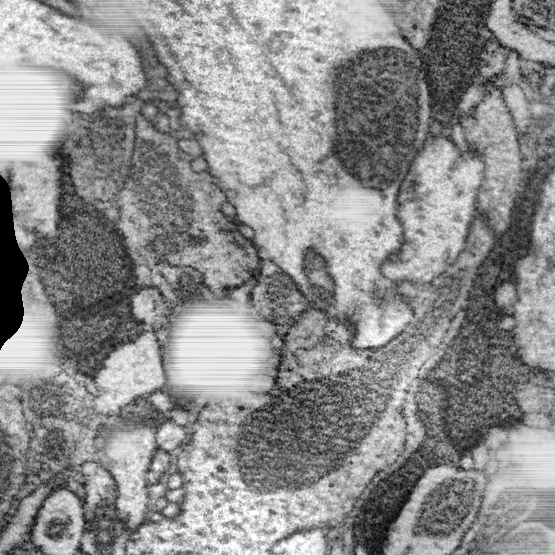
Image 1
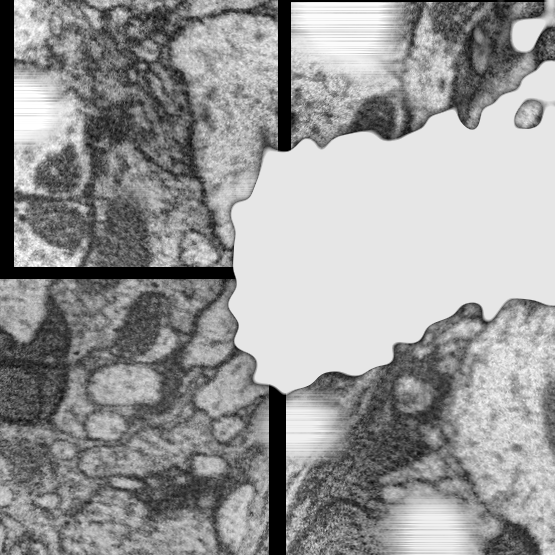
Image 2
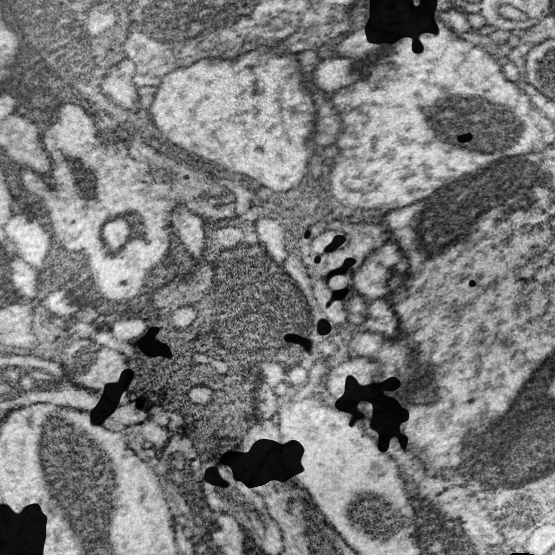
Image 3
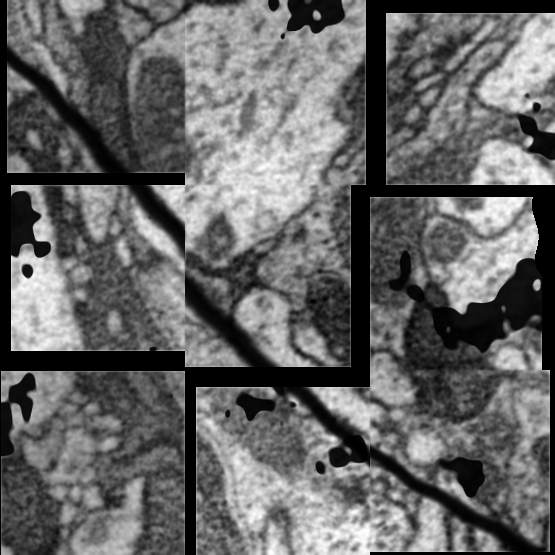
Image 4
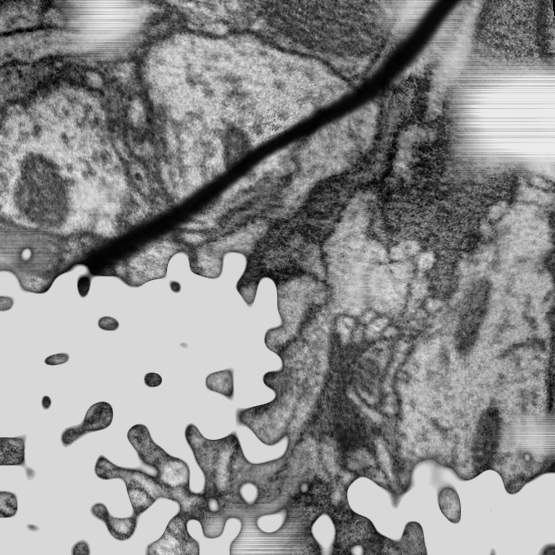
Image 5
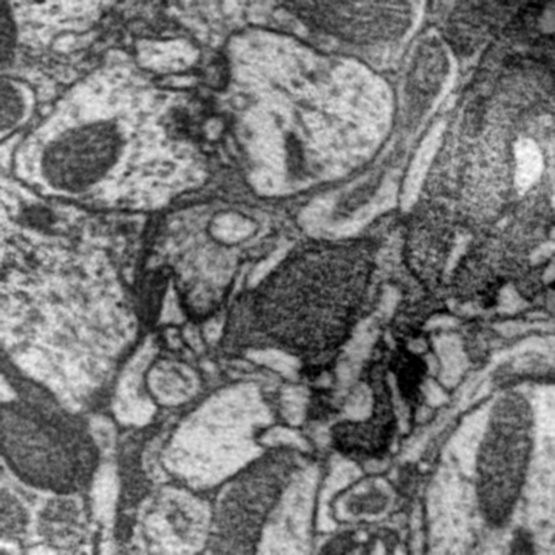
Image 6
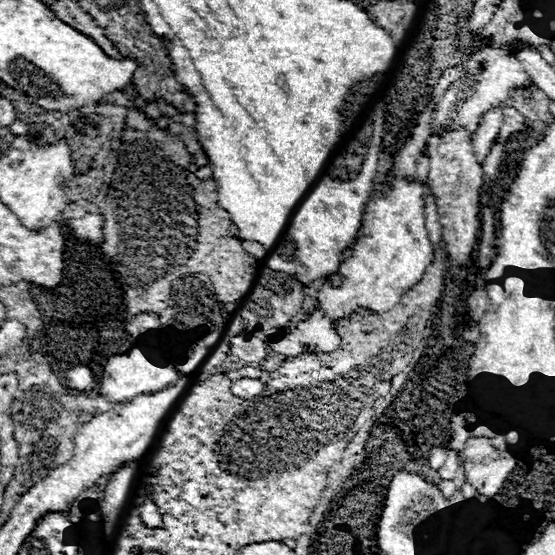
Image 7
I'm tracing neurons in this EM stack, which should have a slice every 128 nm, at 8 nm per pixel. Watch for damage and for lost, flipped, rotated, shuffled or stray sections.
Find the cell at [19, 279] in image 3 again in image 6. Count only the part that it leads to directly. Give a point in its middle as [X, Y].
[538, 257]

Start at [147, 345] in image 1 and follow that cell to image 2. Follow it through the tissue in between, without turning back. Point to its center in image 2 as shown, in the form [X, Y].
[128, 384]

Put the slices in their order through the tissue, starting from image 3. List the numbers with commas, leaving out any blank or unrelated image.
3, 6, 5, 2, 4, 7, 1

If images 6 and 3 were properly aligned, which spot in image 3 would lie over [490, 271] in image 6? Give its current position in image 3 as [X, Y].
[74, 275]

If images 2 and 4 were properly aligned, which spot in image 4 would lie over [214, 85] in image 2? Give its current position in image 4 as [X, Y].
[312, 78]

